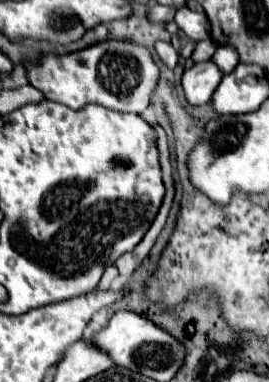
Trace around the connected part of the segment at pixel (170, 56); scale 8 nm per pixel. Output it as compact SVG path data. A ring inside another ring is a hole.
M157 41L155 43L155 50L159 57L161 57L161 59L171 67L171 69L177 67L177 63L179 63L179 53L173 49L170 42Z

